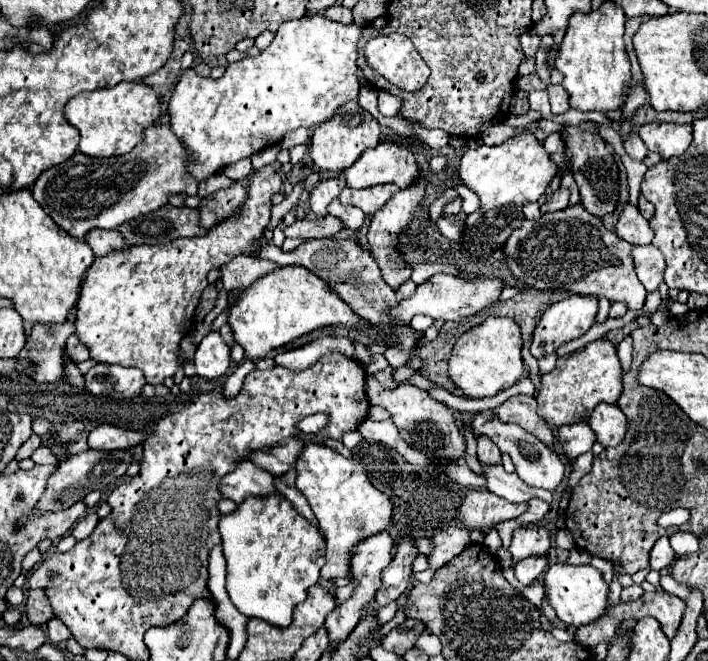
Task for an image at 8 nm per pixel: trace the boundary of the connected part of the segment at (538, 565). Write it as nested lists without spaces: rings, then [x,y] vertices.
[[[532,556],[532,558],[520,560],[514,568],[514,574],[520,580],[520,584],[530,586],[536,578],[540,578],[540,574],[546,570],[546,566],[548,566],[546,556]]]

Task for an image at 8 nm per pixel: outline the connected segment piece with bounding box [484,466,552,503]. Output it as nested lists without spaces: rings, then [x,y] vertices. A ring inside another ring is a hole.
[[[484,466],[484,476],[488,480],[488,490],[500,498],[512,503],[530,502],[532,498],[540,498],[550,502],[552,492],[528,486],[518,474],[508,474],[500,466]]]

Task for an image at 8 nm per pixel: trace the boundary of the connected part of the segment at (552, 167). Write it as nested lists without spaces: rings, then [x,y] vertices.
[[[532,132],[518,134],[500,146],[478,146],[476,150],[466,148],[460,160],[460,180],[480,196],[482,208],[468,216],[464,230],[464,254],[490,258],[492,250],[504,246],[512,230],[516,230],[524,216],[522,206],[528,198],[538,200],[550,180],[556,176],[556,164],[550,160],[550,154],[544,150],[544,144]]]

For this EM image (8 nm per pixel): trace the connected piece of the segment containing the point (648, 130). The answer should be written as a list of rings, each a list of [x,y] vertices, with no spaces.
[[[652,122],[638,128],[640,138],[644,140],[648,150],[658,152],[662,158],[674,158],[684,154],[686,146],[692,140],[690,124],[668,124],[668,122]]]

